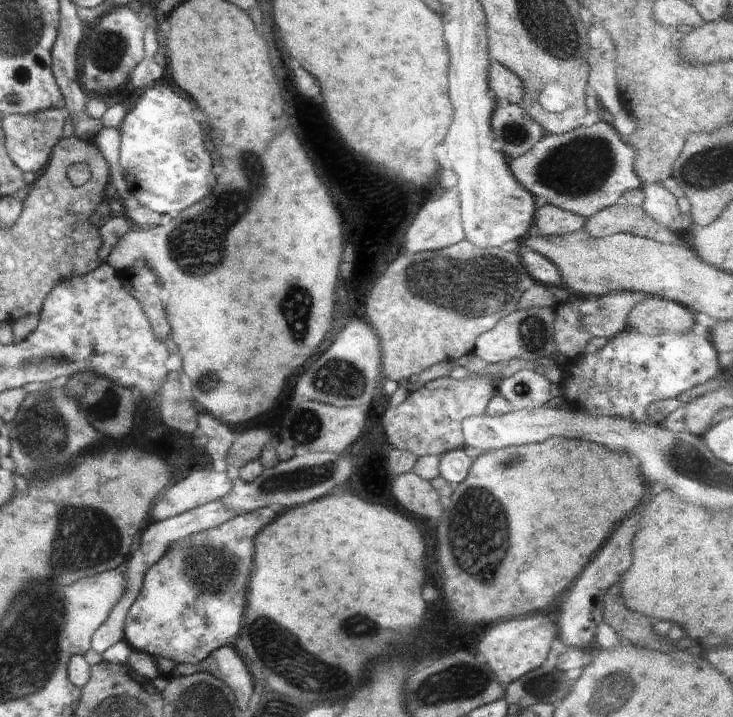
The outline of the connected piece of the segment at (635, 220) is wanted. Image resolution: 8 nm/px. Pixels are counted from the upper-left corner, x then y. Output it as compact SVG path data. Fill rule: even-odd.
M622 202L622 206L610 206L608 210L600 210L594 218L586 220L586 230L594 238L612 236L616 232L630 232L646 238L654 238L658 242L668 242L676 246L689 244L689 237L678 238L678 234L670 232L666 226L648 216L642 206Z

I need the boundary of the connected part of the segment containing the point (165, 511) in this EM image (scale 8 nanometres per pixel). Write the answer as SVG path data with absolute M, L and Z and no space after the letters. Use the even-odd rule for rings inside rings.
M213 468L193 471L186 478L168 486L155 501L150 514L154 520L166 520L206 503L220 501L232 483L226 472L219 473Z

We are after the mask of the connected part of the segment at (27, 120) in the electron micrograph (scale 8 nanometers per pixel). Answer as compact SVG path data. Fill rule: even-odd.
M65 108L49 109L37 115L4 116L3 129L7 153L23 173L33 172L38 175L47 166L54 145L62 138L62 128L66 118Z

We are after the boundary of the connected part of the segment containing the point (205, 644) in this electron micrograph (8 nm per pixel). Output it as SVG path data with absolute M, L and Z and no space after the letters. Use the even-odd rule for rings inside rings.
M272 506L262 507L236 515L220 526L173 542L163 558L146 571L140 598L136 598L124 621L123 636L132 650L142 650L153 658L162 656L179 663L196 664L217 648L230 644L230 640L238 636L242 626L242 614L246 606L246 584L252 572L254 536L276 516L274 512L279 510Z

